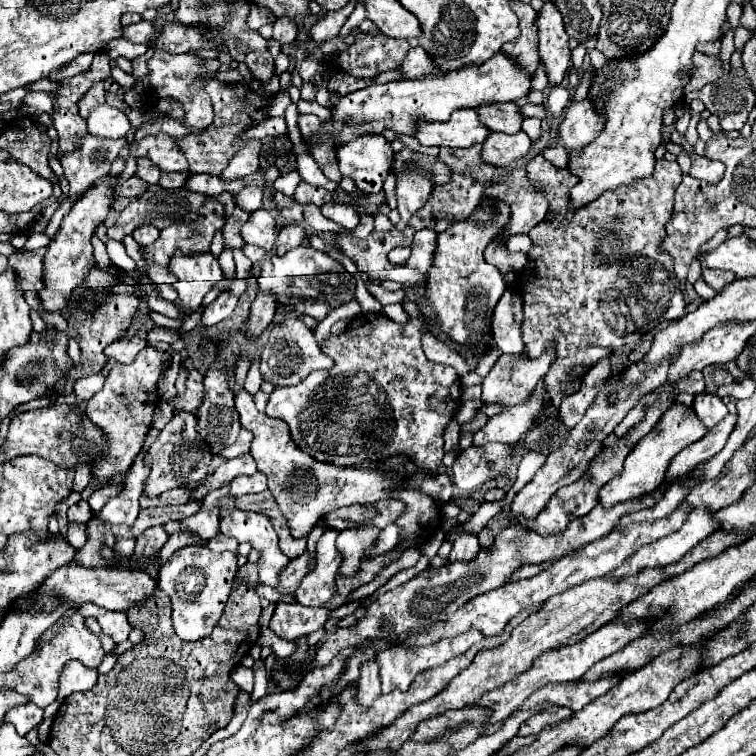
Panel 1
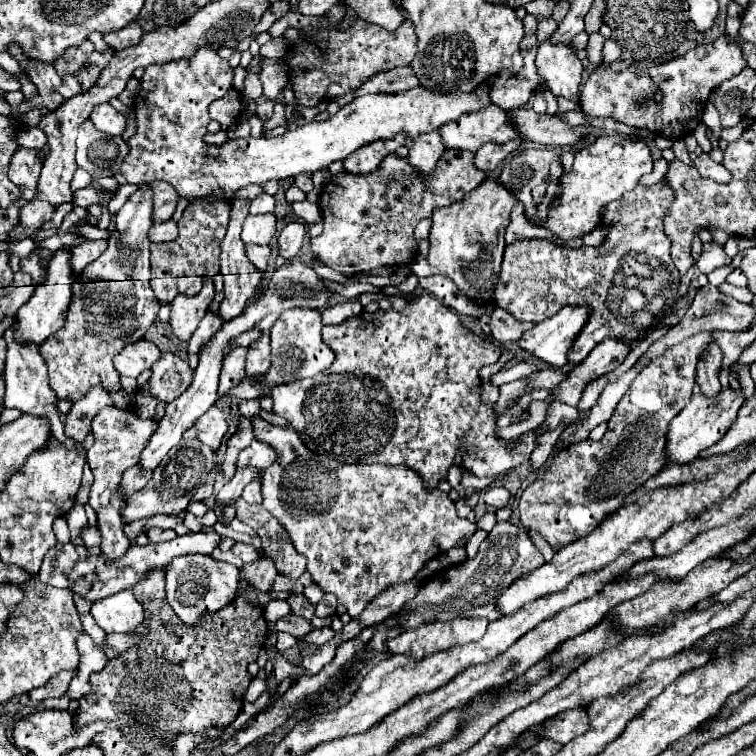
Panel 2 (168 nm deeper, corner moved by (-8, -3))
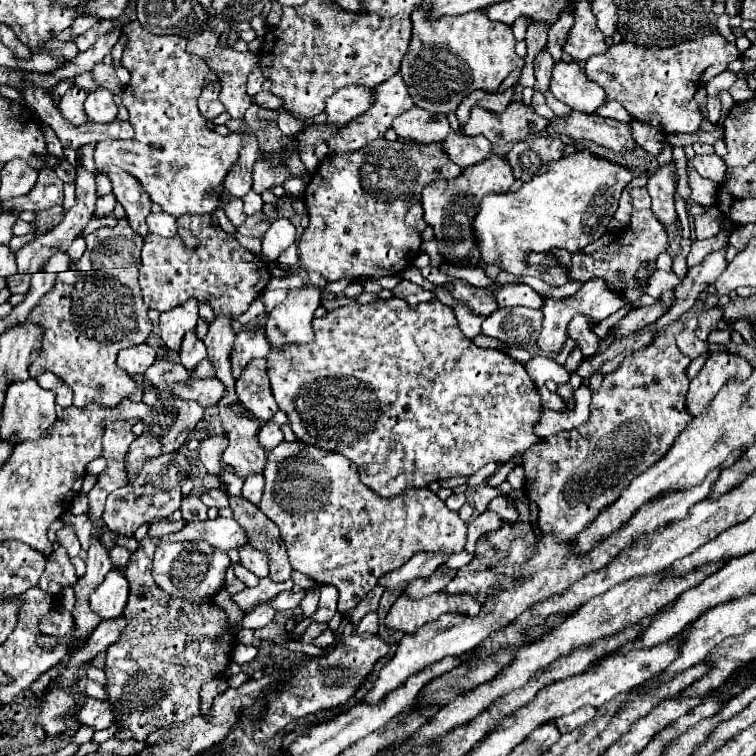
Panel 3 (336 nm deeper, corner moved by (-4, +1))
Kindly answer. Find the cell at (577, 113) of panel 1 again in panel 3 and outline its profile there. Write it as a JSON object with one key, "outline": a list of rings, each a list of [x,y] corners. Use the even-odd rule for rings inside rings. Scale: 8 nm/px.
{"outline":[[[708,34],[700,40],[668,46],[668,48],[642,48],[630,42],[612,44],[604,54],[586,60],[584,74],[590,82],[604,88],[608,100],[618,100],[634,120],[652,124],[662,134],[696,132],[702,116],[694,94],[700,88],[700,78],[712,64],[730,64],[740,58],[736,44],[728,42],[722,34]]]}

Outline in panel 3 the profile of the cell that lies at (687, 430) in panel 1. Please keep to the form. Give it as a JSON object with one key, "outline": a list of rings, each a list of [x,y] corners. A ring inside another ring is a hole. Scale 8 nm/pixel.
{"outline":[[[726,350],[712,352],[700,374],[690,382],[690,390],[686,394],[686,408],[690,410],[690,416],[702,414],[702,410],[706,410],[706,406],[714,400],[714,394],[718,394],[730,378],[742,380],[750,378],[750,374],[752,368],[742,356]]]}

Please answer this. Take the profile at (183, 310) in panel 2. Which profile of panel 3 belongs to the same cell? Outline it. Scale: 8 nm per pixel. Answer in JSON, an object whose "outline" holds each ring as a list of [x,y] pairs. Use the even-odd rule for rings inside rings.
{"outline":[[[190,298],[190,302],[184,302],[178,308],[160,314],[158,326],[164,346],[170,350],[180,350],[184,334],[196,328],[196,320],[198,320],[198,302],[194,302],[194,298]]]}

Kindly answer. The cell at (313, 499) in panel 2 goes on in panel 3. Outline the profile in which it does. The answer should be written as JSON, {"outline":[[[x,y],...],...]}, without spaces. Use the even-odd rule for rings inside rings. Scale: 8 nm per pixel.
{"outline":[[[282,440],[274,450],[268,452],[268,460],[266,460],[266,466],[264,466],[264,478],[266,478],[266,486],[264,486],[264,496],[262,496],[262,500],[258,504],[258,508],[280,528],[280,536],[282,536],[286,548],[288,548],[288,556],[290,556],[292,568],[302,572],[302,574],[306,574],[308,578],[312,578],[318,584],[332,584],[332,586],[336,586],[338,592],[340,592],[338,612],[342,612],[342,614],[352,610],[352,608],[356,608],[358,600],[362,600],[378,584],[380,576],[388,574],[390,570],[400,568],[414,554],[418,554],[418,552],[446,552],[446,554],[452,554],[452,552],[462,552],[464,546],[466,546],[468,524],[458,518],[458,512],[448,510],[448,506],[432,490],[428,490],[428,488],[414,488],[414,490],[408,490],[406,494],[400,494],[400,496],[394,496],[394,498],[382,498],[374,490],[370,490],[366,484],[360,482],[358,466],[354,466],[354,462],[348,462],[348,458],[344,458],[338,452],[326,454],[326,450],[316,448],[316,446],[308,446],[308,444],[300,442],[300,440],[294,440],[290,444],[286,440]]]}

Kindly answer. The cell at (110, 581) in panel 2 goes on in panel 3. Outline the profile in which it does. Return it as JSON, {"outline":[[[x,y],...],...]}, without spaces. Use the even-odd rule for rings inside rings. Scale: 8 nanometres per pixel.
{"outline":[[[216,518],[206,522],[188,522],[180,532],[168,534],[160,538],[166,542],[182,542],[182,540],[204,540],[210,542],[214,548],[228,552],[230,548],[240,548],[248,542],[246,532],[234,518]]]}

